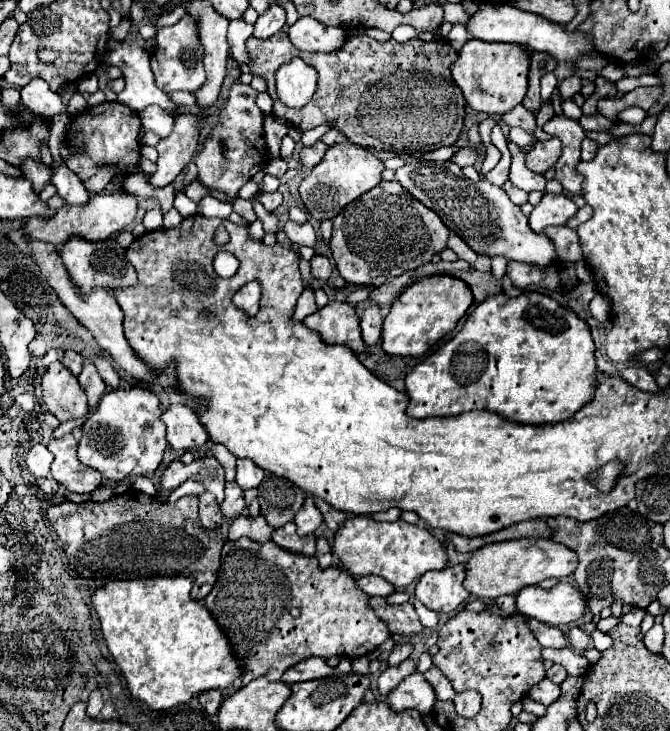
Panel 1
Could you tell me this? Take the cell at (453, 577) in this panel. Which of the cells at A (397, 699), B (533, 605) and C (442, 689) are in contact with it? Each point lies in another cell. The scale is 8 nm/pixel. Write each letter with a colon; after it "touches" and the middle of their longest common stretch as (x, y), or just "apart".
A: apart
B: apart
C: apart

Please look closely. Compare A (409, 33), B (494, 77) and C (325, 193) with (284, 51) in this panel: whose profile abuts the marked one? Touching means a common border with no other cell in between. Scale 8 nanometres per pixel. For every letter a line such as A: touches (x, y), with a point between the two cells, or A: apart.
A: touches (403, 42)
B: touches (456, 82)
C: touches (355, 144)

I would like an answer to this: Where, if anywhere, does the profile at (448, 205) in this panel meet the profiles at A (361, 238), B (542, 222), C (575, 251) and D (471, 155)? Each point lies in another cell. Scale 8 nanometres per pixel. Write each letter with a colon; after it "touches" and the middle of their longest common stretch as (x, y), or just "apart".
A: touches (424, 204)
B: touches (532, 228)
C: touches (554, 246)
D: touches (455, 163)

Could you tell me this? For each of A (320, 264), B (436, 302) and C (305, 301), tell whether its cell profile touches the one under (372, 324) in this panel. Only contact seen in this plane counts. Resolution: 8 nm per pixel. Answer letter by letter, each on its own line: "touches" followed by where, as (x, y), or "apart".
A: apart
B: touches (381, 331)
C: apart

